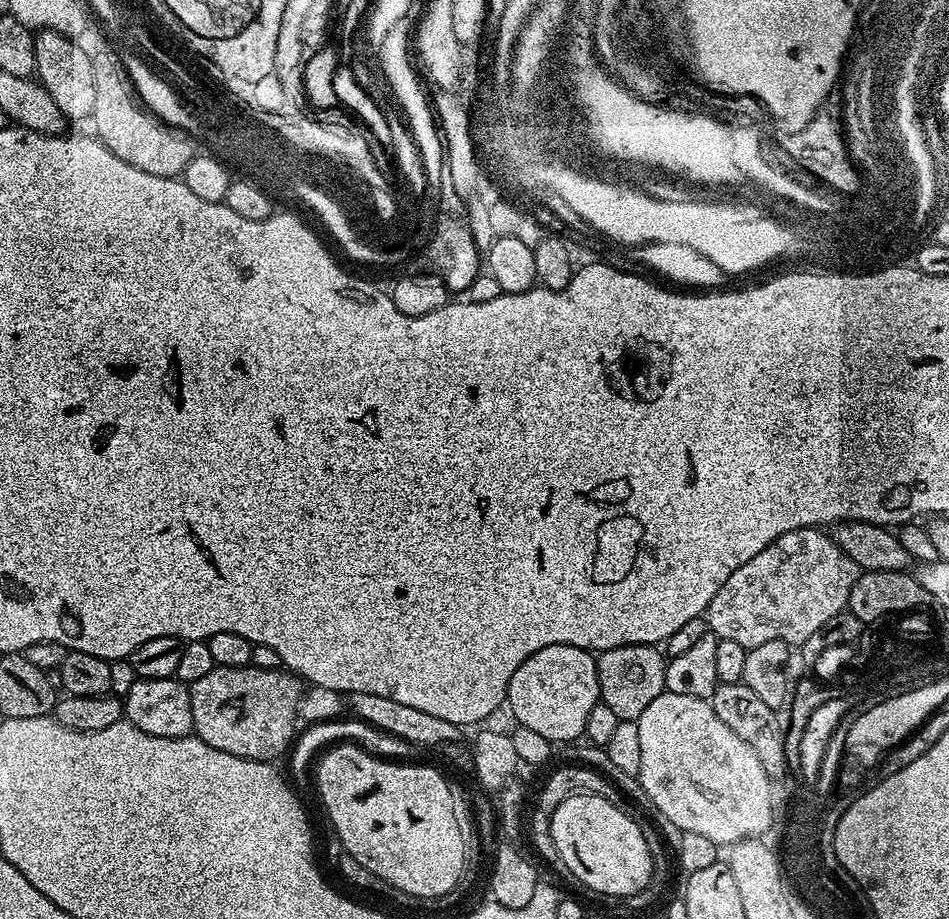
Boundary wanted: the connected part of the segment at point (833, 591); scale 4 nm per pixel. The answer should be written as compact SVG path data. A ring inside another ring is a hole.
M817 527L787 531L750 558L750 561L734 570L734 573L726 578L721 589L714 594L705 612L709 631L715 633L717 639L736 641L747 650L770 641L786 641L789 647L798 648L803 646L827 619L842 612L847 607L850 590L857 581L860 569L854 560L837 546L833 537L827 537L822 532L825 531Z

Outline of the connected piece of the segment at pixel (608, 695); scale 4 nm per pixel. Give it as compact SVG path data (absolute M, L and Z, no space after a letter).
M631 644L601 652L596 656L596 669L600 703L610 706L620 720L639 720L642 710L666 691L666 656L655 644Z

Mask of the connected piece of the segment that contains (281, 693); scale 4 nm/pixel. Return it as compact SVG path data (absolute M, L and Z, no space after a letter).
M253 666L246 668L212 668L206 678L198 678L189 687L190 710L194 710L193 733L202 742L214 746L214 750L226 750L238 758L276 762L287 748L293 747L297 739L298 704L302 693L302 681L299 676L277 669L260 669Z

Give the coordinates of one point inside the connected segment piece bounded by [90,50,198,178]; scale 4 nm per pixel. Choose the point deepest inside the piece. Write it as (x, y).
(123, 122)

